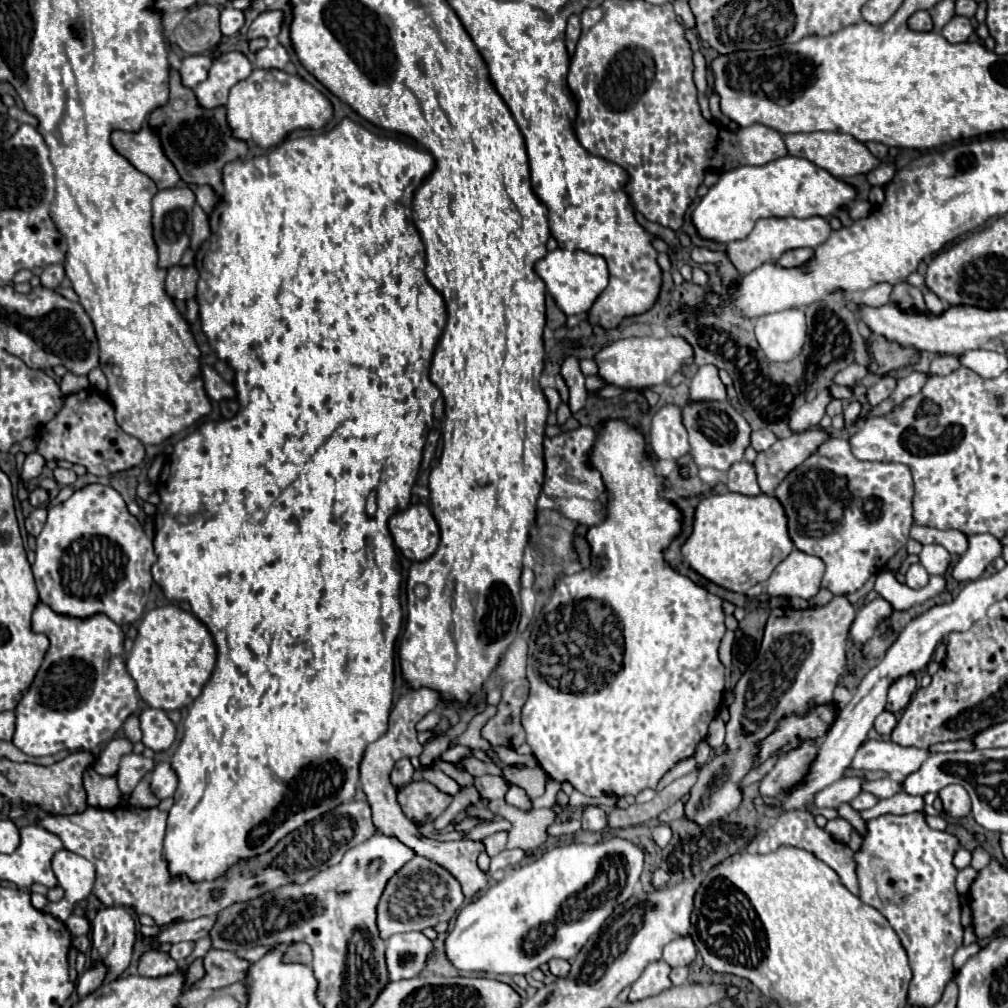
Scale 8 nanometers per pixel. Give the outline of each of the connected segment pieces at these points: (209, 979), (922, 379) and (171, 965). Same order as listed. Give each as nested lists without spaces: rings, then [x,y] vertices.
[[[210,949],[204,963],[204,977],[190,985],[190,989],[220,989],[244,979],[244,969],[248,969],[248,961],[236,957],[228,951]]]
[[[914,371],[912,375],[900,379],[898,385],[896,385],[896,389],[888,397],[888,401],[884,401],[882,405],[878,405],[876,409],[870,409],[868,411],[868,417],[872,417],[872,415],[884,415],[884,413],[892,411],[896,405],[902,405],[908,397],[920,393],[920,389],[924,387],[926,381],[928,381],[928,375],[926,373],[920,373],[920,371]]]
[[[160,951],[144,953],[138,965],[138,973],[144,977],[164,977],[176,971],[178,971],[178,963],[172,957],[168,957],[168,953],[160,953]]]

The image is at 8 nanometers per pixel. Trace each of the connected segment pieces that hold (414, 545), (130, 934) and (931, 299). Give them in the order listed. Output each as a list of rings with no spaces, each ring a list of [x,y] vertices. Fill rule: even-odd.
[[[410,505],[390,519],[390,533],[396,547],[410,561],[426,561],[440,545],[440,529],[426,505]]]
[[[124,907],[100,909],[92,921],[92,959],[104,961],[110,969],[104,983],[116,979],[132,959],[136,923]]]
[[[924,287],[922,289],[922,293],[924,293],[924,299],[926,299],[926,307],[928,307],[928,311],[930,313],[934,313],[934,315],[938,315],[938,313],[942,313],[944,309],[946,309],[946,303],[938,297],[938,295],[934,295],[928,287]]]

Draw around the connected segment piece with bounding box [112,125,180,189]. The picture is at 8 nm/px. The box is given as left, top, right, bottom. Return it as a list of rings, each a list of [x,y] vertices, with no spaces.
[[[148,125],[140,133],[114,131],[112,143],[114,149],[124,155],[140,173],[148,175],[158,189],[172,189],[180,181],[176,169],[172,169],[172,163],[164,157],[160,141],[152,137],[152,129],[148,129]]]

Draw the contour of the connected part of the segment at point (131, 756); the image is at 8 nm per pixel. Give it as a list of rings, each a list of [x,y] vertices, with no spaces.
[[[128,753],[122,757],[120,761],[120,769],[116,773],[118,779],[118,787],[122,791],[124,797],[130,795],[130,791],[138,785],[138,781],[150,773],[154,769],[154,761],[146,759],[144,755],[136,755],[136,753]]]

